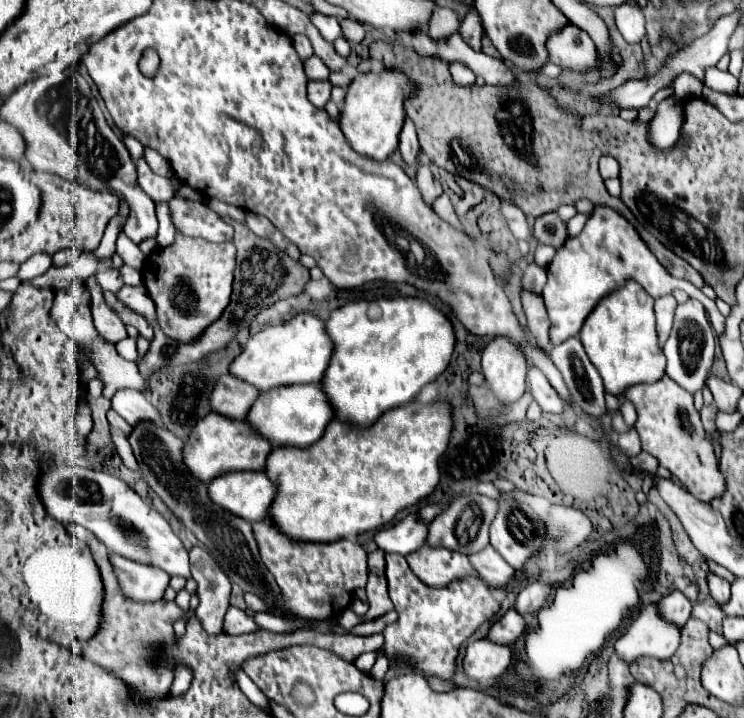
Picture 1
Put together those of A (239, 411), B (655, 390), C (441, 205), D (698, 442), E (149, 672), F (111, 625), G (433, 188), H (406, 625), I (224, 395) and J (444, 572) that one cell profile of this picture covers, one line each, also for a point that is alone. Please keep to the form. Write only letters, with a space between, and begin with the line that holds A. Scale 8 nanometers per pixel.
A I
B D
C
E F
G
H
J

